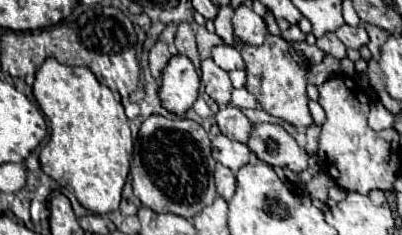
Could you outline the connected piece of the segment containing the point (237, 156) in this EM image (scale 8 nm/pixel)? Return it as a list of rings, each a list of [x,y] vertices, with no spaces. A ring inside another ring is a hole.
[[[218,135],[212,141],[212,157],[236,173],[242,165],[250,161],[250,151],[244,143],[228,139],[226,135]]]

